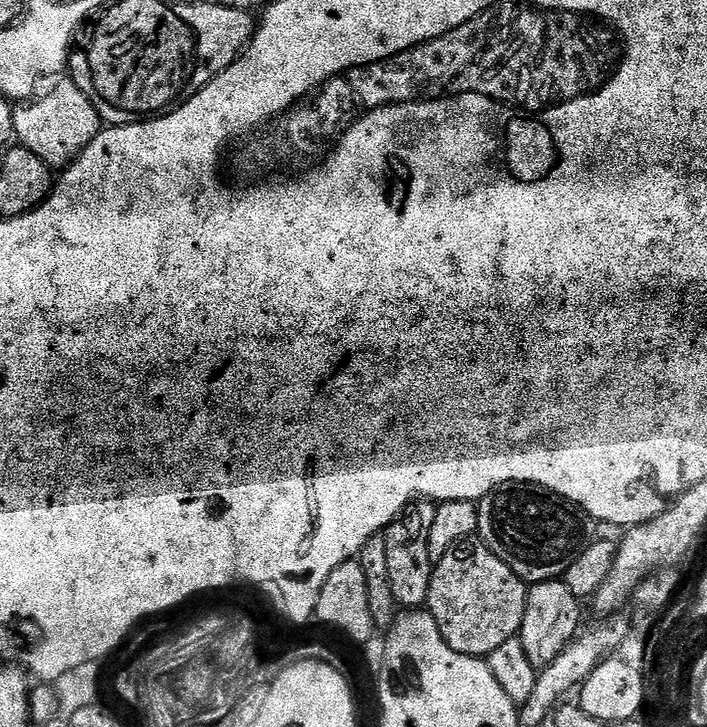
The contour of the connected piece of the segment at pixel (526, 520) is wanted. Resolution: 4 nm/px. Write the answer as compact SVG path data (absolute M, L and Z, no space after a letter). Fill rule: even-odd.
M503 484L478 501L479 539L529 586L561 579L581 548L588 547L590 535L588 536L586 529L580 528L579 519L581 520L581 517L575 504L563 500L558 494L547 492L538 484Z

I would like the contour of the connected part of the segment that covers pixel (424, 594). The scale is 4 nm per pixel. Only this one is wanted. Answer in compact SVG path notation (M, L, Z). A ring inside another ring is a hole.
M417 500L385 528L386 558L390 573L390 590L394 590L397 605L404 610L420 610L427 605L430 578L434 562L430 558L430 526L434 523L436 504L431 500Z

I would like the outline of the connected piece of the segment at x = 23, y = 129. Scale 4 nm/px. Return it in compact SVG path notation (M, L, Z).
M64 78L45 96L37 95L31 102L24 102L16 108L14 114L15 139L19 147L30 150L42 158L53 170L63 170L76 157L94 142L96 135L102 130L102 121L98 110L90 102L82 90L70 78Z

